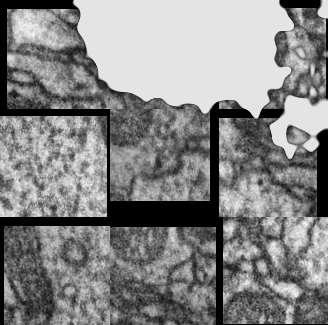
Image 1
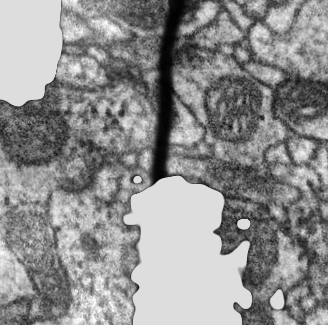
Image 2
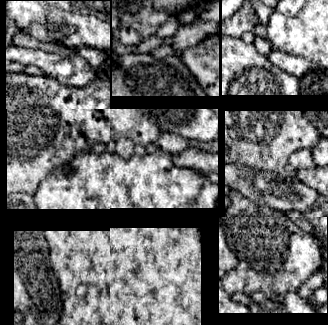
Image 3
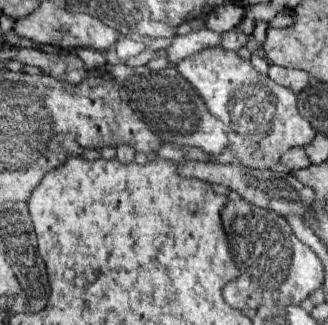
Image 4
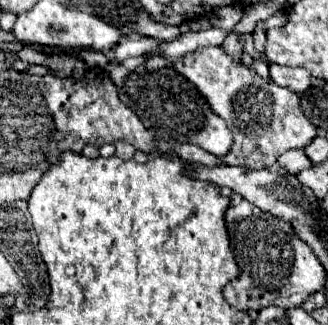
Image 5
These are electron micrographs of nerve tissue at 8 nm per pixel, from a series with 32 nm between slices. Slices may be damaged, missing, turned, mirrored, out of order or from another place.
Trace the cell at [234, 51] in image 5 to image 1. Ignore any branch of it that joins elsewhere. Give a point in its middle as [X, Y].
[233, 253]

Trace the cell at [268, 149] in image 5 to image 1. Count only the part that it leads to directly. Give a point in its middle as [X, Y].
[143, 235]

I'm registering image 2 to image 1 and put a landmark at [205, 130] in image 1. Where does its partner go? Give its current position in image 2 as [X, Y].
[126, 148]

